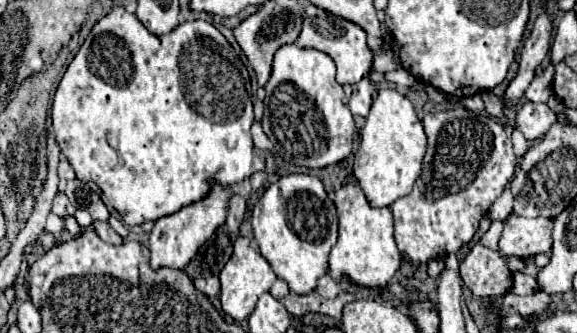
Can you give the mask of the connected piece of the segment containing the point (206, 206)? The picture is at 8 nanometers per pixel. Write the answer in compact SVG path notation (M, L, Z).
M213 186L211 194L203 198L203 202L195 202L191 206L185 206L183 210L163 216L155 222L151 234L149 234L149 254L151 254L151 268L175 268L183 270L197 254L199 246L205 244L217 226L223 224L225 212L227 212L227 192L221 186Z

